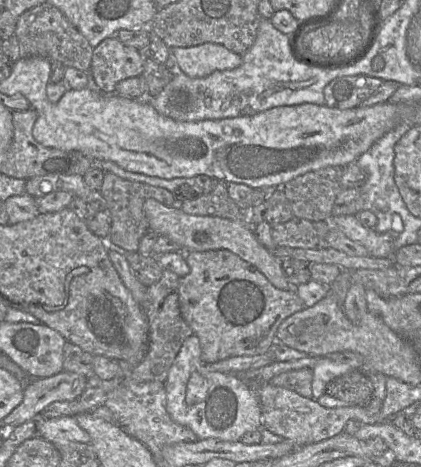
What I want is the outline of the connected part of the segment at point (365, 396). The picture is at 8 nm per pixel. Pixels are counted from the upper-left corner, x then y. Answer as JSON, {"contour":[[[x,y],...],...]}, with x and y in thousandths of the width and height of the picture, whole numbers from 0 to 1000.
{"contour":[[[838,790],[779,818],[772,844],[758,850],[753,861],[772,874],[869,869],[886,850],[886,829],[874,807],[855,790]]]}

